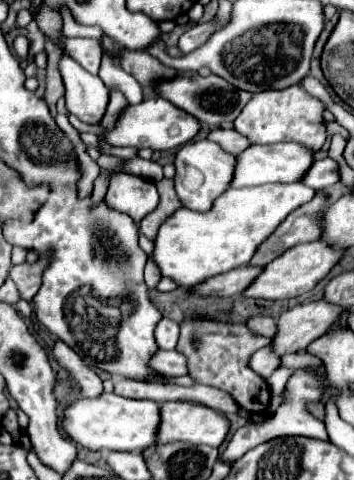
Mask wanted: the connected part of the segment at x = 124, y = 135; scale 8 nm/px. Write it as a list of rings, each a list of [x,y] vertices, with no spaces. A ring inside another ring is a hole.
[[[163,97],[145,99],[139,105],[131,105],[123,111],[123,115],[117,121],[117,127],[109,133],[105,133],[105,139],[115,147],[149,147],[153,151],[169,151],[185,145],[191,141],[201,129],[201,123],[185,113],[183,109],[175,107]]]

